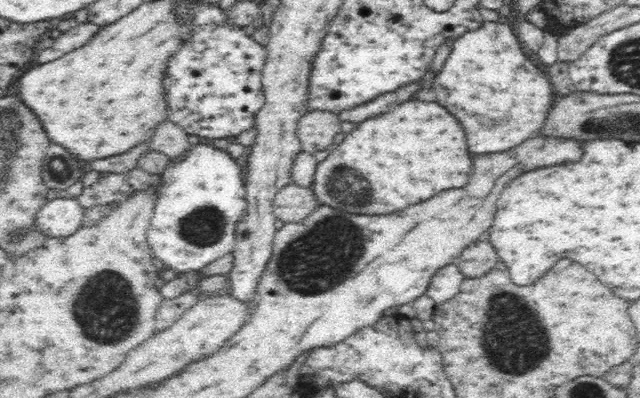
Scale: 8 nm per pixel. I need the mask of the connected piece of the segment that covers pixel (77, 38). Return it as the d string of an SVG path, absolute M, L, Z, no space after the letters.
M87 21L86 23L82 23L82 25L78 25L78 27L74 27L74 29L70 29L70 31L66 31L66 33L62 33L54 41L52 47L40 51L36 59L38 63L36 64L50 63L50 61L54 61L54 59L58 59L58 57L63 57L66 53L74 51L74 49L79 49L82 45L86 45L101 28L101 26L92 25L92 23Z

